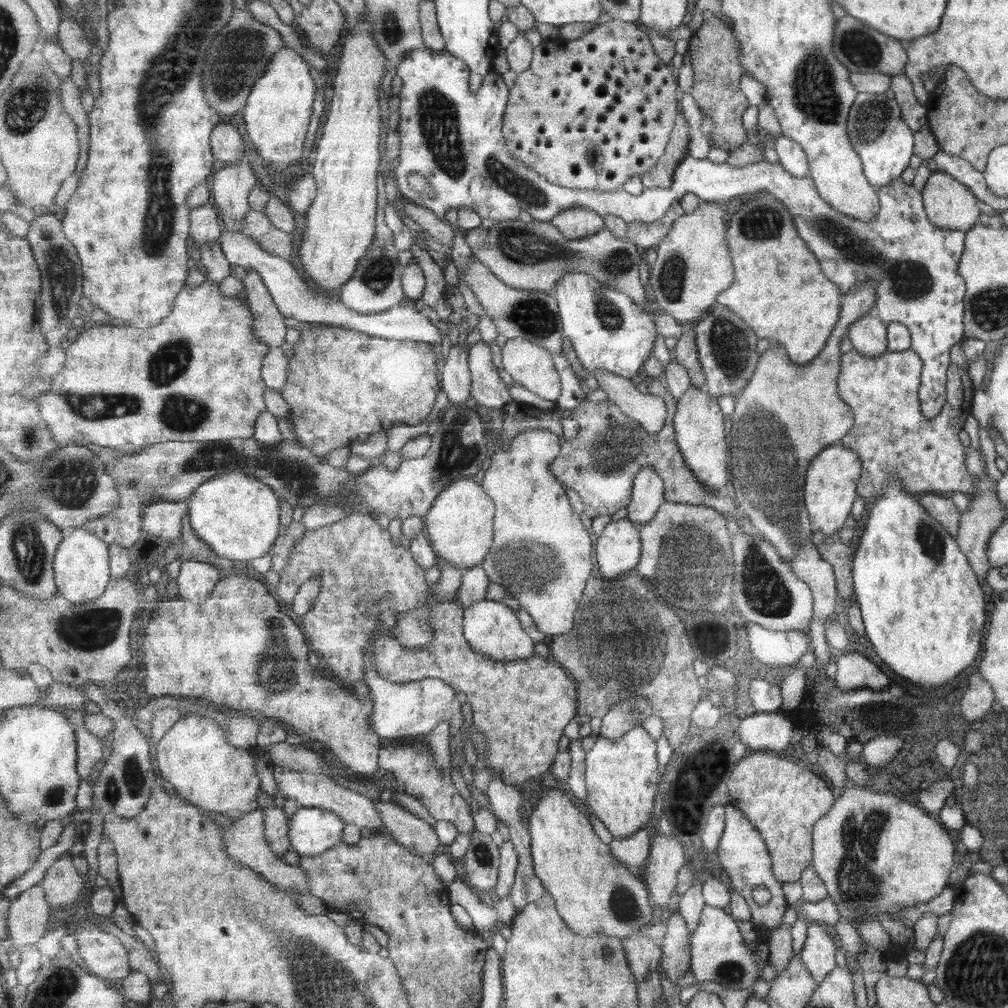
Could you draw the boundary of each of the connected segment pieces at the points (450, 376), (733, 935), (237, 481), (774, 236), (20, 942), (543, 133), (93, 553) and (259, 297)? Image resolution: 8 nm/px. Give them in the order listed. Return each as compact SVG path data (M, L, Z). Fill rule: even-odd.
M458 344L451 347L447 361L442 363L441 383L454 405L464 404L473 395L470 353L470 347Z
M705 905L699 917L698 928L692 932L691 944L693 945L693 971L697 980L716 982L731 990L749 989L755 982L762 978L764 966L768 963L769 943L766 940L751 937L750 941L744 942L736 922L732 916L722 912L720 908Z
M244 471L214 476L194 493L188 506L196 534L206 540L220 558L242 564L262 556L268 558L281 535L281 498L266 481Z
M754 193L745 197L742 210L738 210L730 218L729 249L734 254L734 268L738 268L738 280L734 280L734 288L722 291L718 295L718 304L728 306L732 312L738 312L758 336L768 340L776 340L786 349L789 360L798 365L810 363L826 345L834 325L838 324L840 317L841 296L838 286L831 280L822 276L820 266L806 244L798 238L790 214L780 200L767 193Z
M41 885L23 892L18 900L12 901L10 910L10 939L13 941L14 950L22 951L24 946L38 944L48 934L48 924L52 918L52 906L46 898L46 890Z
M614 20L582 39L555 38L535 48L532 66L511 88L504 134L514 156L554 184L617 191L634 176L644 176L661 163L681 118L678 92L677 72L657 53L650 30L640 22Z
M78 528L67 533L62 548L58 550L58 560L55 560L57 583L61 593L71 604L82 606L98 600L105 594L113 579L111 566L111 548L106 540L97 534L88 532L85 528Z
M250 269L244 281L245 292L248 294L247 302L254 311L256 336L271 347L280 348L280 346L284 346L286 336L288 336L286 316L278 308L271 290L264 282L262 273L256 269Z

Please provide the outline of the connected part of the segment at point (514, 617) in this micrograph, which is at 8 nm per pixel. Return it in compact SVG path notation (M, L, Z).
M486 599L466 607L466 636L473 648L498 661L528 660L537 655L537 641L526 632L517 609L509 604Z

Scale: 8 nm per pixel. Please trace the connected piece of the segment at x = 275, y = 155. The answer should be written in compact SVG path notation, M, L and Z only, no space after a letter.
M287 45L284 50L274 54L266 74L258 80L244 110L251 141L259 155L268 160L275 176L287 177L290 168L300 164L298 160L306 154L306 140L312 122L317 89L310 66L309 61L296 48Z

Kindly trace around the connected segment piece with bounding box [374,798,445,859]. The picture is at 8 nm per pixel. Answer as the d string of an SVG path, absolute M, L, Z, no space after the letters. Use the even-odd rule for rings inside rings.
M374 798L374 801L380 807L386 833L399 844L428 859L445 850L436 827L428 820L418 818L416 814L394 801L384 802L381 798Z

